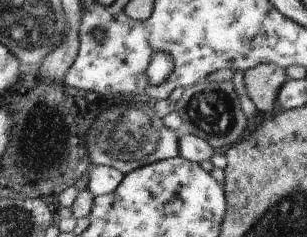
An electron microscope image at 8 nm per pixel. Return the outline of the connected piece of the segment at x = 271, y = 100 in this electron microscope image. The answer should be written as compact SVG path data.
M263 63L244 72L247 94L265 115L278 109L277 97L288 79L285 68L273 63Z

